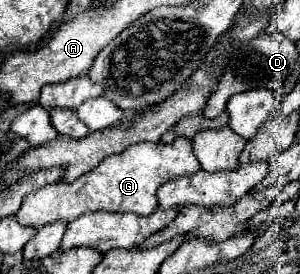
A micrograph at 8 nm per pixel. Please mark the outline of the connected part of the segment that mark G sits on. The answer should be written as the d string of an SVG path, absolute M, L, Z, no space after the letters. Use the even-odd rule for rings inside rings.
M178 137L172 143L136 143L120 155L104 159L96 169L72 183L52 183L30 193L20 211L16 213L22 225L40 227L54 221L74 221L86 211L130 211L138 215L150 215L158 209L156 191L160 185L174 177L200 171L200 161L192 153L192 141Z

